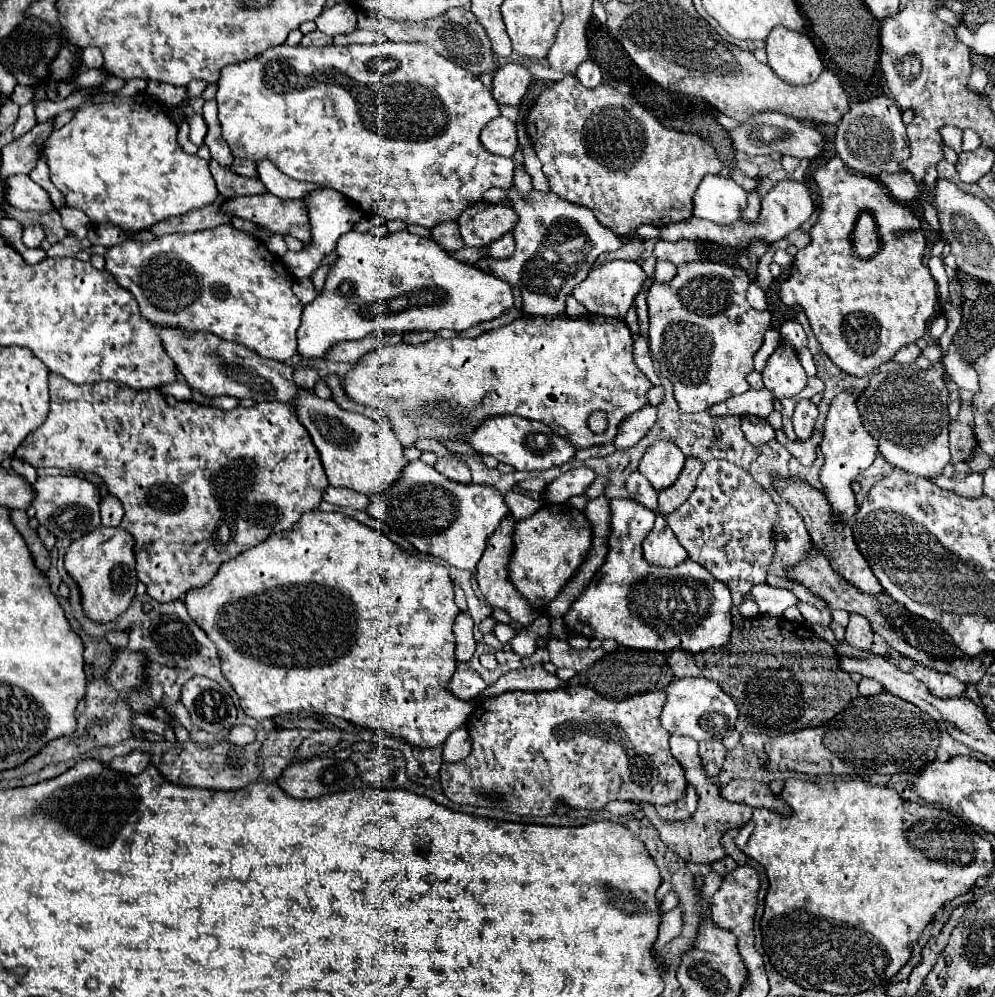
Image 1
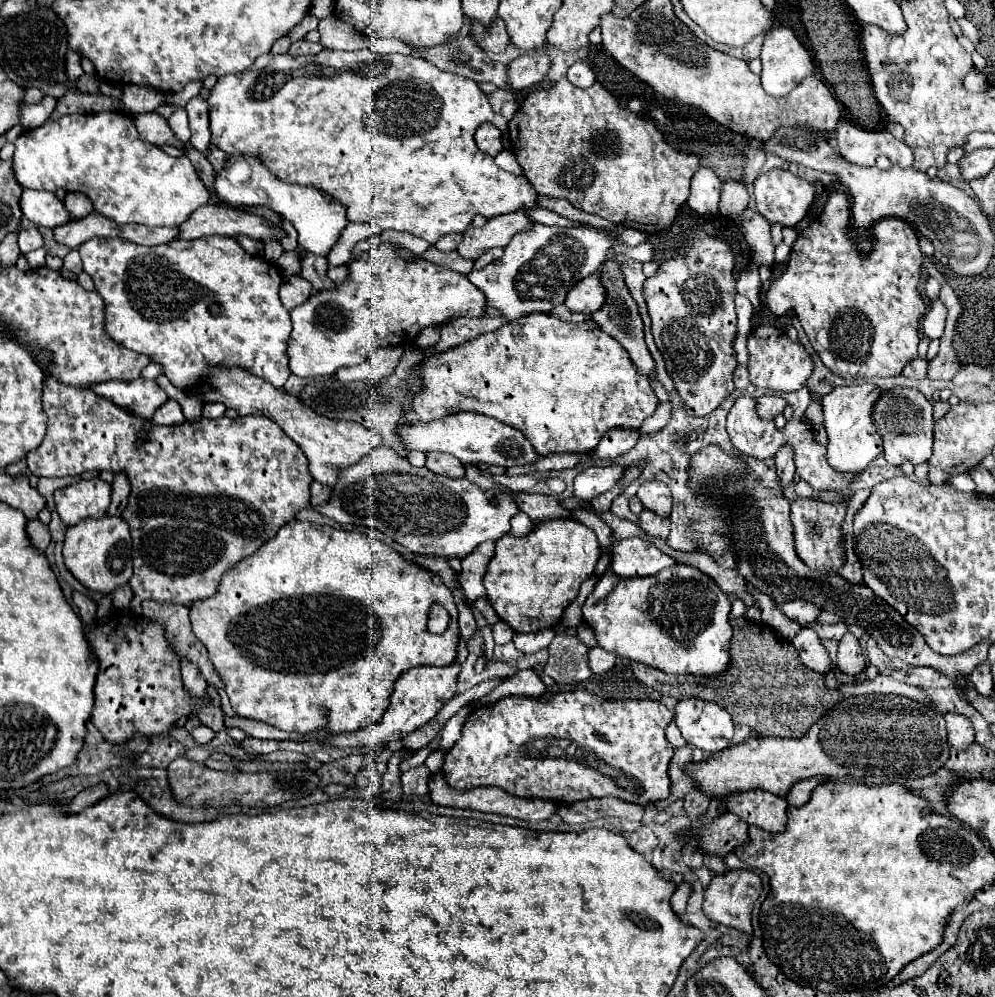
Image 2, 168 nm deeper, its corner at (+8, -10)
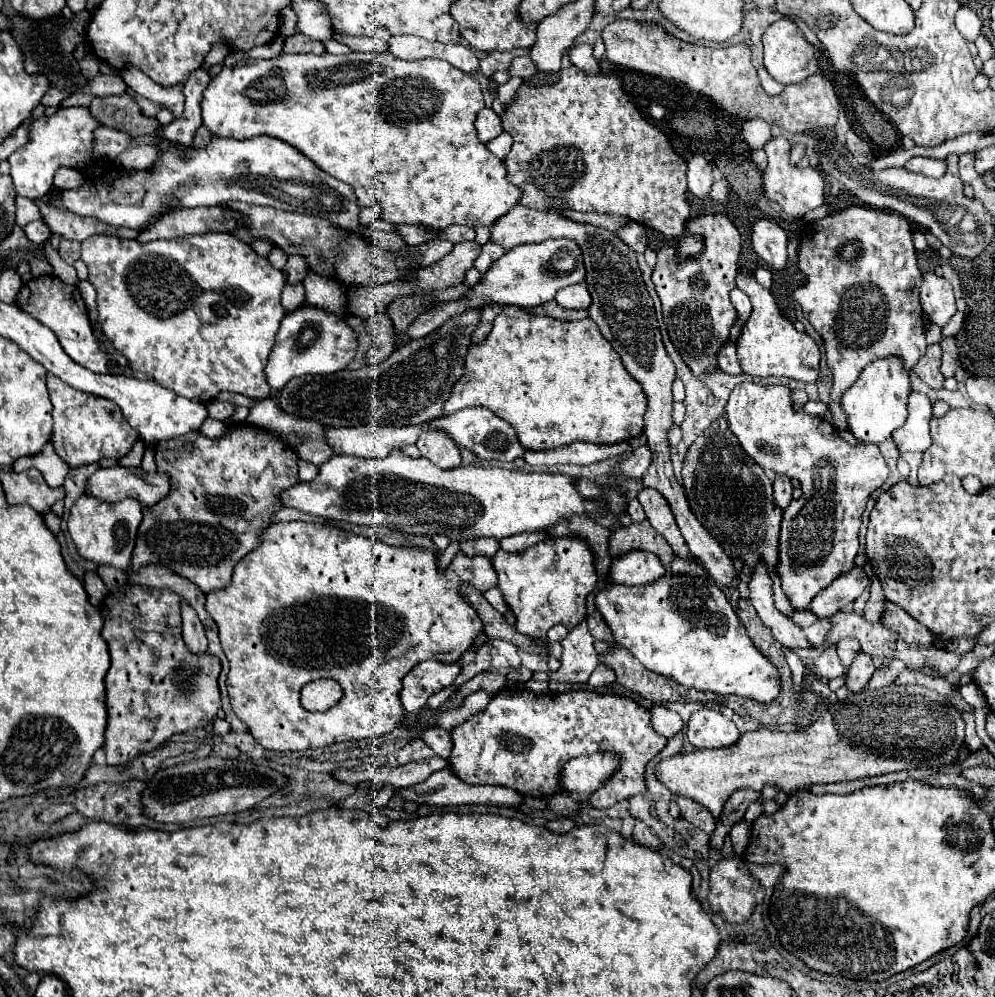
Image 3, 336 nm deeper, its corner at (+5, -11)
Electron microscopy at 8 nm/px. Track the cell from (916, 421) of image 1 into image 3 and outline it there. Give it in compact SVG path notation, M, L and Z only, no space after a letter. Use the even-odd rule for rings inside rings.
M910 392L908 398L908 420L892 434L894 444L900 452L924 452L930 446L928 422L932 418L932 402L926 394Z

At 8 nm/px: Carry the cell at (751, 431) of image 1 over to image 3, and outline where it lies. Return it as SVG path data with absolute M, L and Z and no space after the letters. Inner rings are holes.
M744 382L738 384L730 400L726 404L726 418L732 434L738 438L740 446L746 454L760 464L764 470L774 470L776 474L788 474L790 478L798 478L802 484L804 496L800 500L792 500L784 510L782 530L780 530L780 564L778 574L782 580L782 588L792 600L794 608L808 608L810 600L830 586L840 574L846 574L854 566L854 558L858 554L858 528L860 516L866 508L866 500L870 492L880 488L888 478L888 466L878 450L878 446L850 446L846 444L838 432L818 416L808 416L804 412L792 410L790 388Z

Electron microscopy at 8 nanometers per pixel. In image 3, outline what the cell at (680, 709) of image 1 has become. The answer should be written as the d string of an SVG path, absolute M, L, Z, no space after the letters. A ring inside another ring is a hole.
M702 708L690 716L686 736L696 748L724 748L732 746L740 738L740 732L736 724L720 712Z

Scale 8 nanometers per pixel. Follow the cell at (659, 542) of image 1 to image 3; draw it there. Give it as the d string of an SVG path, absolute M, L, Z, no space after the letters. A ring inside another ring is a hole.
M630 550L630 554L620 554L612 558L610 564L612 582L626 586L648 584L664 574L666 568L660 562L660 558L656 558L656 554L648 554L646 550Z

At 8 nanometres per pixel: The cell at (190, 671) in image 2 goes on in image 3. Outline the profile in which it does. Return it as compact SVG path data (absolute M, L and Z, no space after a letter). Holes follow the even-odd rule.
M182 604L182 624L184 624L182 626L184 628L182 638L184 638L184 644L188 646L188 650L192 654L196 654L196 656L206 654L206 646L208 646L206 632L204 632L196 612L190 606L186 606L186 604Z

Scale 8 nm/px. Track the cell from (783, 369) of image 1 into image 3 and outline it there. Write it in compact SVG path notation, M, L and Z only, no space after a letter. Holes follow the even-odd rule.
M738 274L736 286L742 292L746 292L752 302L750 320L744 324L742 334L736 342L738 360L742 364L742 370L750 376L756 376L756 378L780 376L780 378L800 380L804 384L816 382L818 364L820 364L820 350L818 350L814 338L810 338L804 332L798 332L792 326L792 322L780 314L772 294L756 282L754 274Z

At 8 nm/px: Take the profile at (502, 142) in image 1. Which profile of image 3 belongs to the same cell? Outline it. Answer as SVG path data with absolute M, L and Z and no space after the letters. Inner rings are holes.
M482 108L478 112L478 118L476 118L476 130L478 130L480 142L488 144L492 138L496 138L496 136L502 134L502 122L494 114L492 108Z

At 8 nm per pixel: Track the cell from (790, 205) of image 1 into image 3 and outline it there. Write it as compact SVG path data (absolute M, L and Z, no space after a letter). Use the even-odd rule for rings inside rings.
M784 136L772 138L766 146L764 146L766 154L768 154L768 166L762 174L762 190L764 190L764 198L770 202L776 202L788 216L804 216L810 210L818 208L824 204L824 176L820 174L818 168L796 168L790 166L788 162L788 152L790 152L790 142Z

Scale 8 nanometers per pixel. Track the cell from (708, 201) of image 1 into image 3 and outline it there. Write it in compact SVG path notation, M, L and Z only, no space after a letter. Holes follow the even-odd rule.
M704 156L688 160L688 188L696 198L708 198L714 184L714 168Z

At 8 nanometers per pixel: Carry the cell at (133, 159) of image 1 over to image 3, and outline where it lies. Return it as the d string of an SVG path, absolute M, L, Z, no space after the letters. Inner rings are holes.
M60 108L54 116L42 116L30 124L28 142L20 146L10 158L10 176L14 180L14 188L20 196L38 198L44 196L52 188L52 178L58 168L74 168L84 170L86 178L102 178L110 172L112 164L102 162L94 156L94 130L102 126L102 122L90 112L90 108Z

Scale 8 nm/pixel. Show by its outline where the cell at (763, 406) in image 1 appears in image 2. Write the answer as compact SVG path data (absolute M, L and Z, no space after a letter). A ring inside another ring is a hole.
M763 395L757 399L757 413L765 421L775 419L775 415L779 415L785 407L787 407L787 401L779 395Z

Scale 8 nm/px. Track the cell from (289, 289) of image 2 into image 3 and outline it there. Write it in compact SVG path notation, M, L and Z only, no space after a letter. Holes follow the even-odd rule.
M288 282L282 290L282 306L286 312L292 312L304 304L304 286L302 282Z

